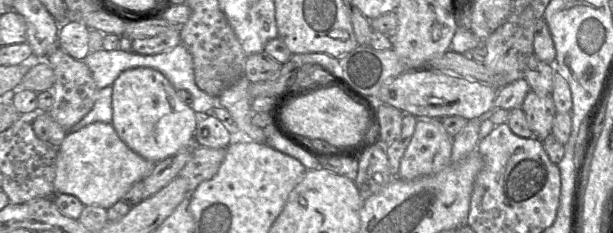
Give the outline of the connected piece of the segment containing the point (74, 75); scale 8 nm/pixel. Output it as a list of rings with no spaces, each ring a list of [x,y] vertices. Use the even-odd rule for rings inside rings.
[[[59,46],[46,56],[45,61],[52,67],[56,76],[52,88],[53,104],[48,114],[68,132],[93,108],[99,89],[96,87],[91,71],[84,61],[74,59]]]

